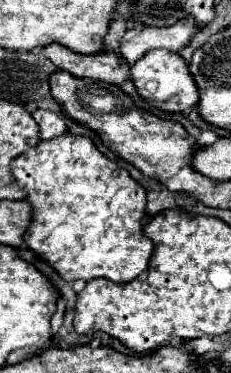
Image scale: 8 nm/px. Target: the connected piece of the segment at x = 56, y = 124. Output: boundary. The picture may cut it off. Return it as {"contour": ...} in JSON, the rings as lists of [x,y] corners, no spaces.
{"contour":[[[37,109],[33,111],[31,115],[35,119],[35,123],[39,125],[39,139],[53,139],[53,137],[59,137],[67,131],[65,127],[65,121],[63,117],[51,113],[51,111],[43,111],[43,109]]]}

